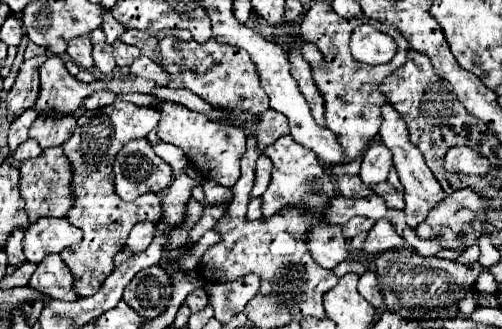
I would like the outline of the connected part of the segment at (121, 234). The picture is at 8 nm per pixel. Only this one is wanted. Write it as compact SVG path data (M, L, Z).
M116 101L104 109L84 111L76 121L76 131L62 145L64 155L72 165L72 207L66 219L82 229L84 237L78 245L68 247L60 253L62 261L68 265L76 279L76 293L80 297L90 297L100 289L104 279L114 271L114 255L126 243L130 229L138 221L156 223L162 215L158 195L144 195L136 201L122 201L114 191L114 159L124 147L124 143L132 139L144 139L160 121L160 109L154 107L138 107L128 101Z

